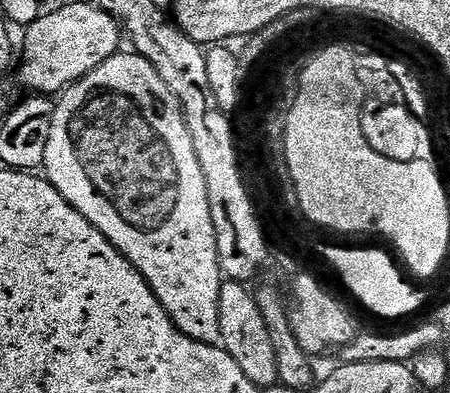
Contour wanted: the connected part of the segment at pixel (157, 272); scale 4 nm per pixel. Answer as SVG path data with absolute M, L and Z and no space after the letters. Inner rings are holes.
M119 51L62 90L54 107L52 131L48 135L48 151L44 151L42 169L46 180L60 191L60 195L64 195L64 199L68 199L70 206L80 211L80 215L95 225L140 271L181 333L205 345L221 342L220 291L224 278L218 262L216 227L212 221L204 171L200 167L186 117L182 114L182 102L168 91L164 79L160 79L156 67L152 67L148 59L133 51ZM100 87L118 87L124 93L132 93L140 101L138 105L150 127L166 143L178 143L178 157L190 157L190 163L196 160L196 179L200 179L200 183L196 187L196 215L192 213L190 217L194 223L174 223L164 227L164 231L154 233L134 231L138 227L140 205L138 195L134 201L134 175L130 171L134 167L124 165L126 161L116 157L110 137L90 137L92 131L86 131L84 115L86 111L90 111L90 115L98 113L98 99L94 101L90 97L98 97Z

